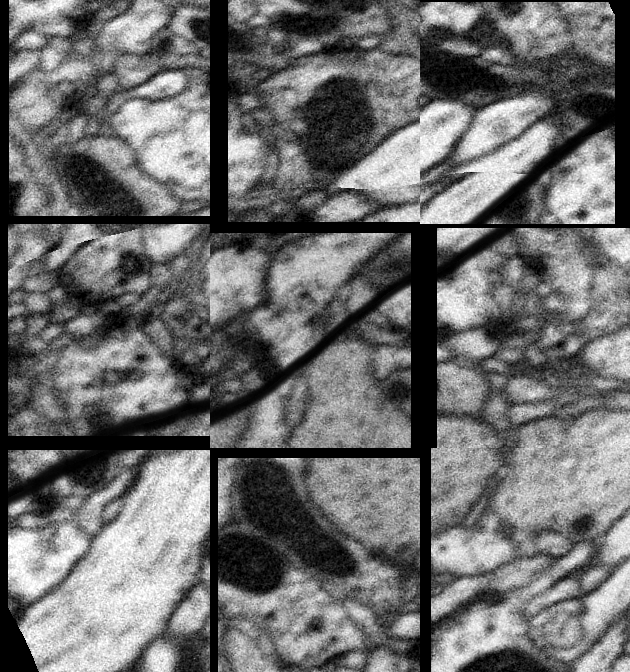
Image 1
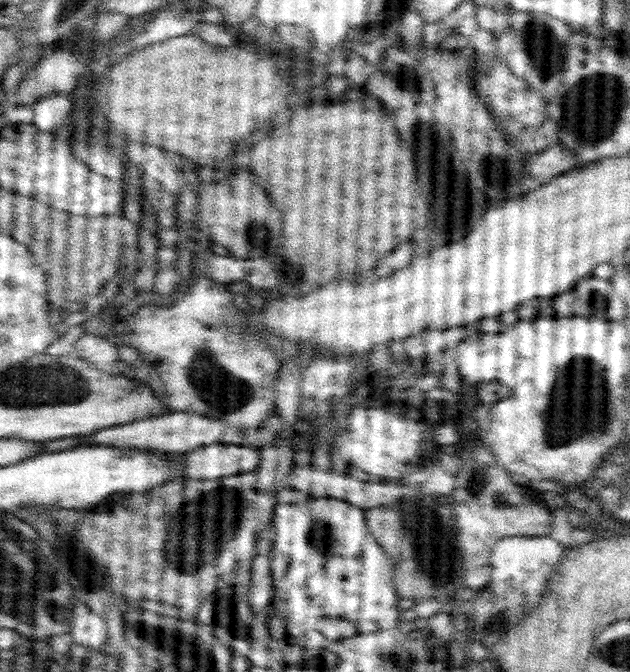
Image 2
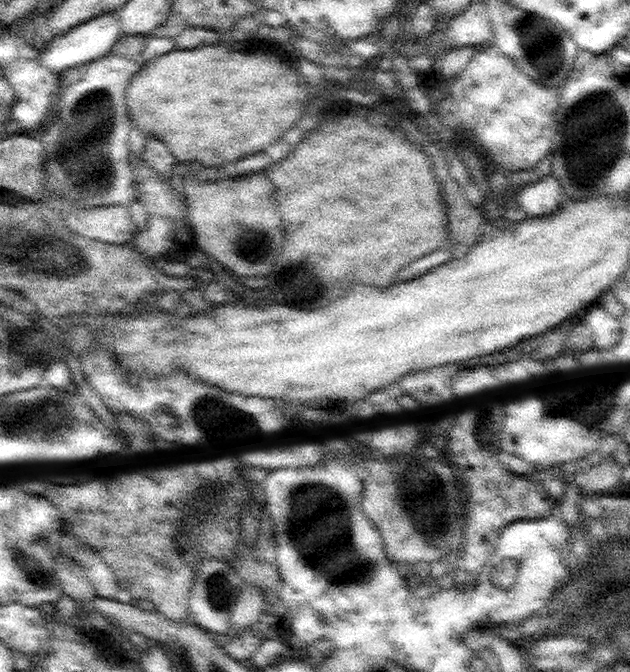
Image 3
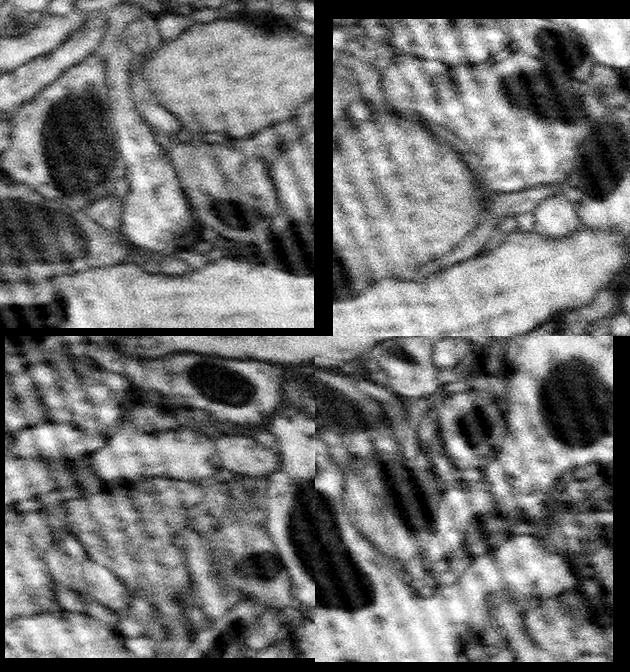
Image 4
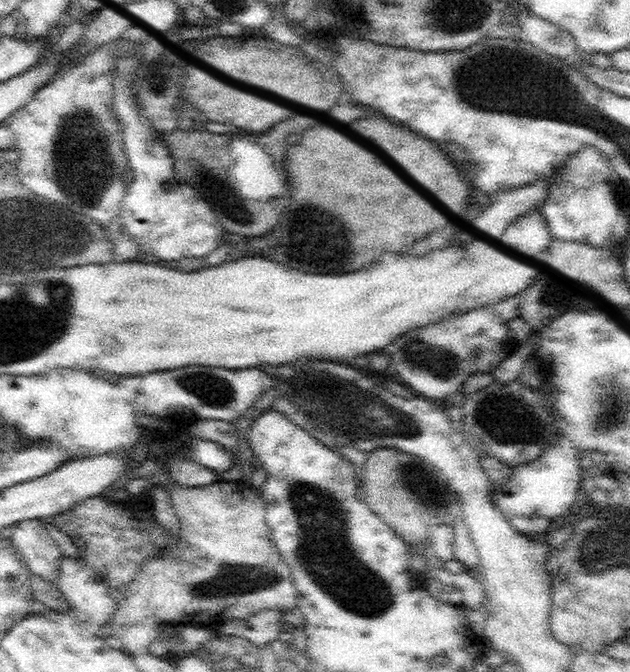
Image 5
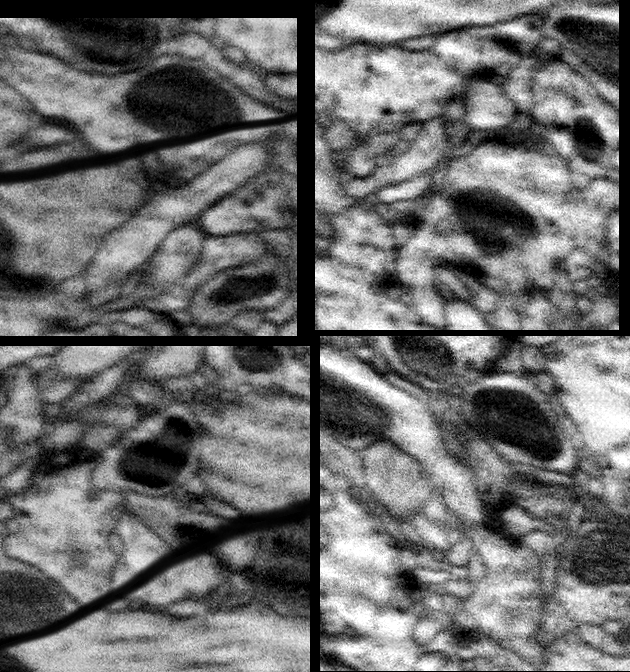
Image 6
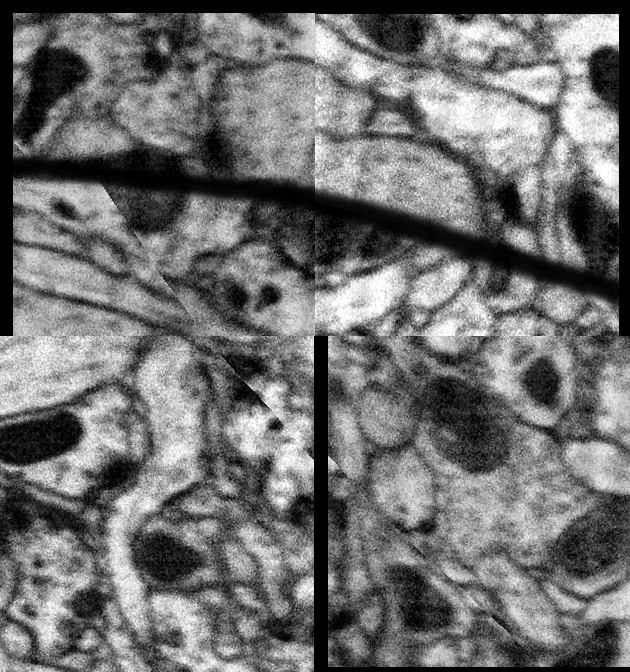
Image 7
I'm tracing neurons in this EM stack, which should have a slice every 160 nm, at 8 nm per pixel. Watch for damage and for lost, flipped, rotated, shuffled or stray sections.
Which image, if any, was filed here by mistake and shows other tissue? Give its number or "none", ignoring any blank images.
none

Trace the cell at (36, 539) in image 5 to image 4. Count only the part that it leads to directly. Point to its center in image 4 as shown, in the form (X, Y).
(68, 572)

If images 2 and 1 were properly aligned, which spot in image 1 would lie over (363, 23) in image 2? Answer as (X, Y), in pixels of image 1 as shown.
(438, 626)

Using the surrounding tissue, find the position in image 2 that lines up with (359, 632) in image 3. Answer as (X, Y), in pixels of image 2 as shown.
(361, 647)

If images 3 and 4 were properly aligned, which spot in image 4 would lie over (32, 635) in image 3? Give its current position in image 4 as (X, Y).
(41, 644)

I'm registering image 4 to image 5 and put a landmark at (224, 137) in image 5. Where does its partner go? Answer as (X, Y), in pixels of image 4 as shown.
(214, 141)

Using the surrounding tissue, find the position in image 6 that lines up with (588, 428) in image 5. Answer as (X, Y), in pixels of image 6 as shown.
(581, 434)

